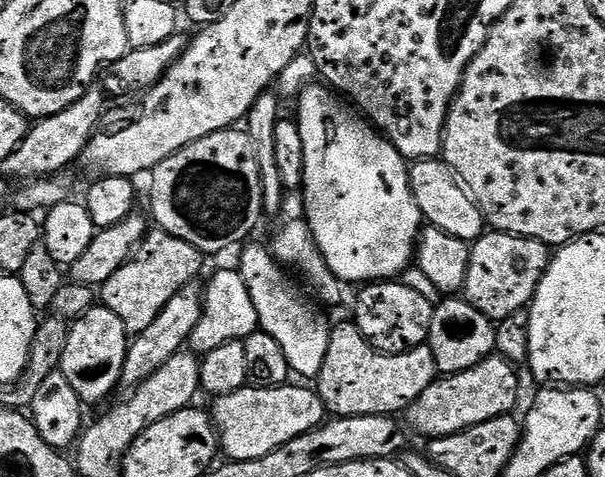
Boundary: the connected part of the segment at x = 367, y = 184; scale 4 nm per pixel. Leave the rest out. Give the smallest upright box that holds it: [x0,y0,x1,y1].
[296,84,424,284]

